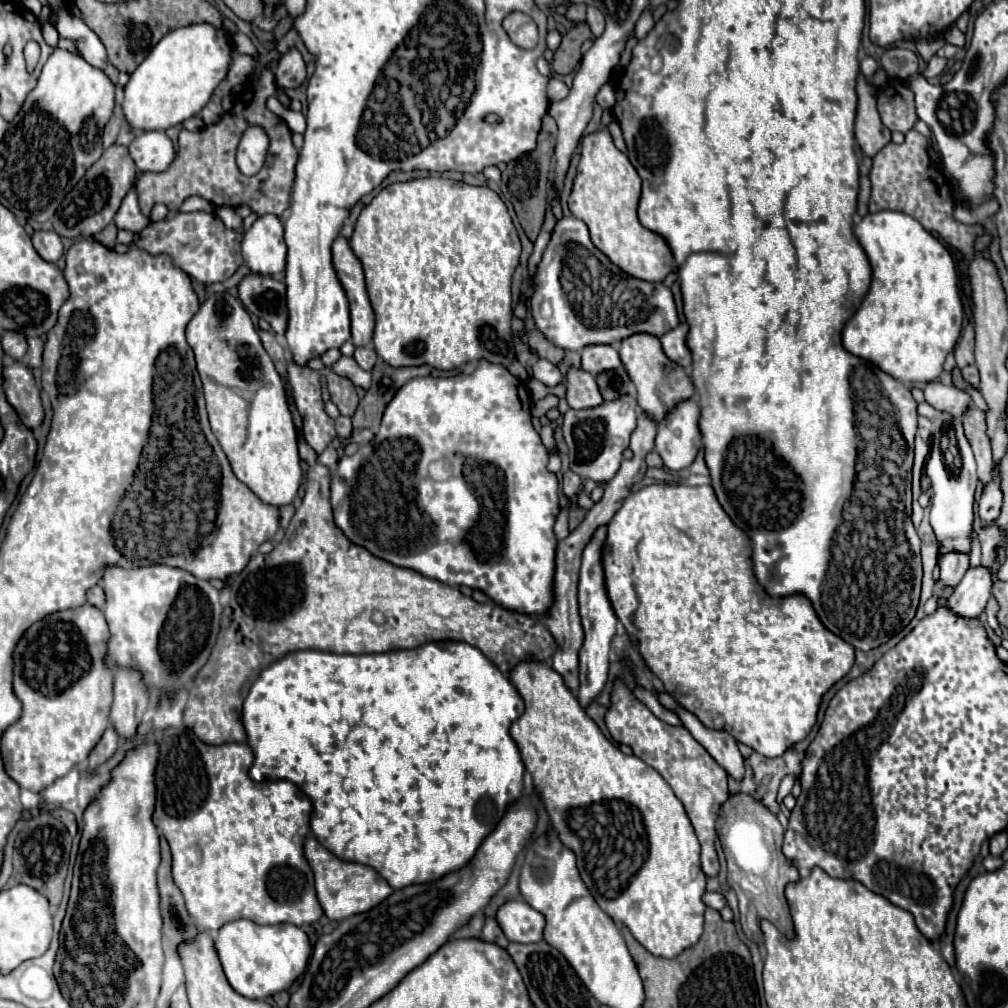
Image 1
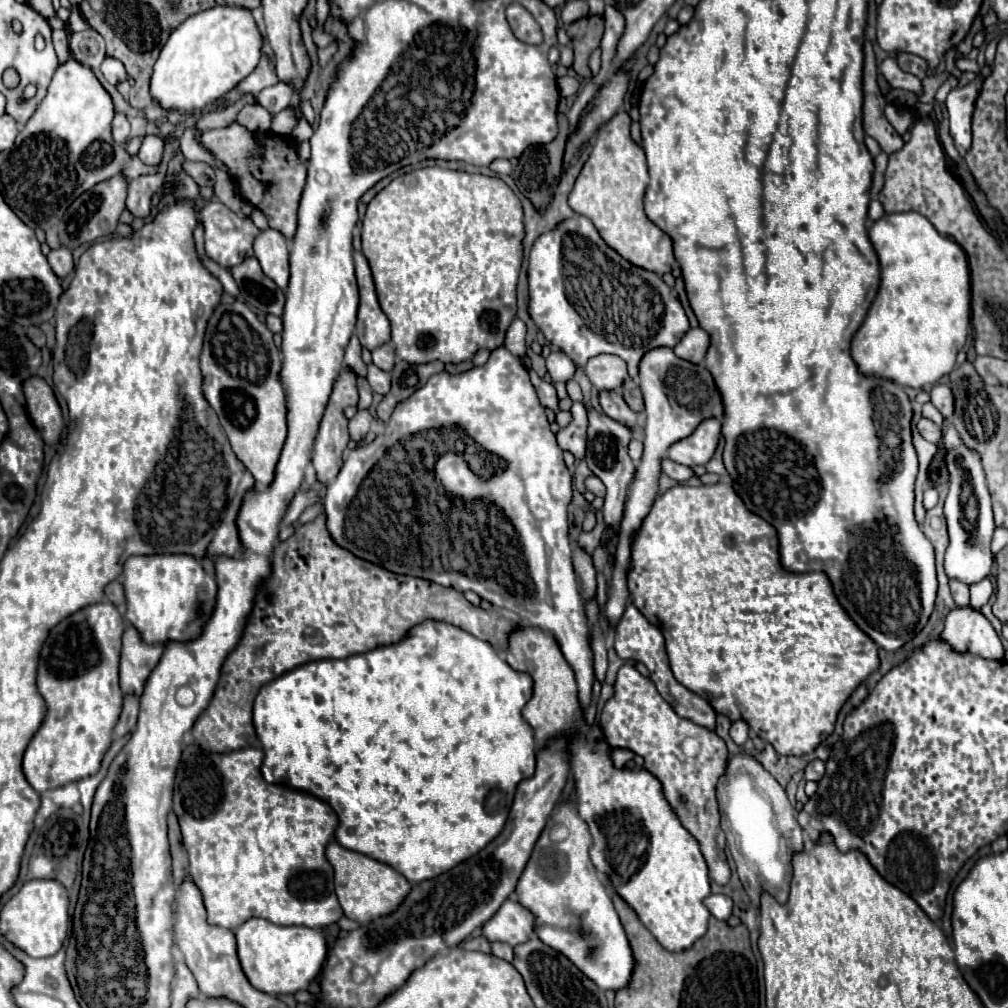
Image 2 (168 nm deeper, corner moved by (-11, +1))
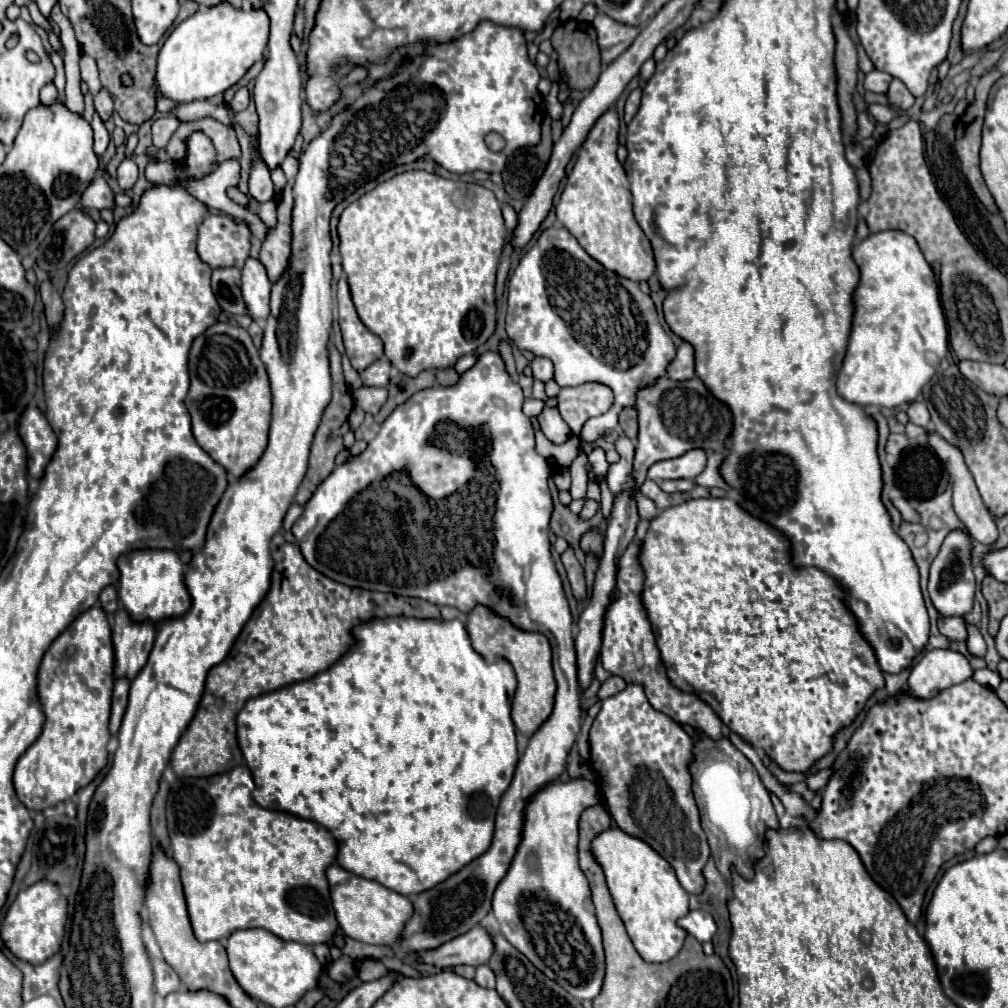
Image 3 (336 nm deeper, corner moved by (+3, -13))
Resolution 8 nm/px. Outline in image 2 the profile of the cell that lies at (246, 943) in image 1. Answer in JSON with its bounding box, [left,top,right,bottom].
[236,919,326,995]

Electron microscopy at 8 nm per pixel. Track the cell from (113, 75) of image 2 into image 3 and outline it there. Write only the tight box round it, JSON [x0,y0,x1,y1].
[94,89,112,121]

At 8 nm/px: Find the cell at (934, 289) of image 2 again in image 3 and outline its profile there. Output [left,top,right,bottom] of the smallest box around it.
[836,231,950,407]

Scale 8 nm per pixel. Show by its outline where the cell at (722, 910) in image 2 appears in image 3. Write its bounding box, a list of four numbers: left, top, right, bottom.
[678,911,716,943]

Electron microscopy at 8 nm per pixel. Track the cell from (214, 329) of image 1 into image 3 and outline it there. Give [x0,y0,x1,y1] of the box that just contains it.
[186,321,270,479]

